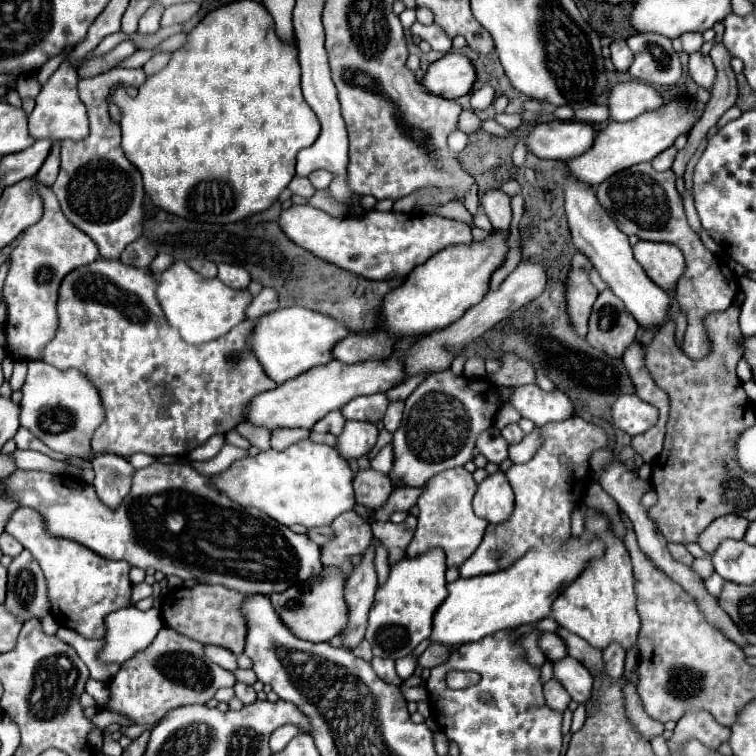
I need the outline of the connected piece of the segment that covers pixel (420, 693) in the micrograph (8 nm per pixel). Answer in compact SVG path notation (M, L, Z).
M401 683L401 693L407 701L427 701L427 689L425 687L405 687Z

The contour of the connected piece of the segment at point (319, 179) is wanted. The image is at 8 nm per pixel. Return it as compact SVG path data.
M321 169L321 171L315 171L315 173L309 173L309 181L313 183L315 189L327 189L327 185L333 181L333 177L331 177L331 173Z

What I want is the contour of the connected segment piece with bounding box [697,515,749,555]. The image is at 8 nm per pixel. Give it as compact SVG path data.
M723 515L719 519L715 519L697 539L699 547L705 551L705 553L713 553L719 543L723 539L743 539L745 531L749 527L749 521L743 519L743 517L737 517L737 515Z

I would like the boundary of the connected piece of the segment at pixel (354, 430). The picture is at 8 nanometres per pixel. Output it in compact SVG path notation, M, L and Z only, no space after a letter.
M347 421L341 435L337 437L337 453L345 457L345 461L357 461L363 455L369 455L377 441L377 427L375 423L361 423L361 421Z

